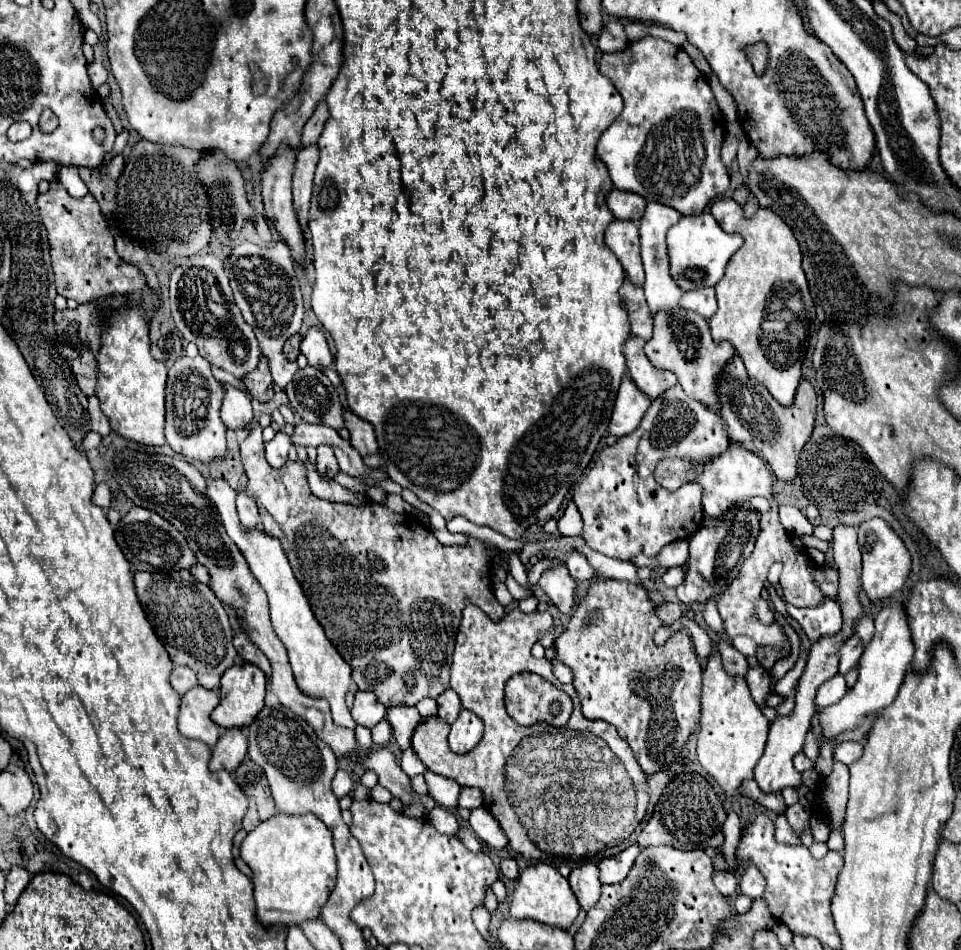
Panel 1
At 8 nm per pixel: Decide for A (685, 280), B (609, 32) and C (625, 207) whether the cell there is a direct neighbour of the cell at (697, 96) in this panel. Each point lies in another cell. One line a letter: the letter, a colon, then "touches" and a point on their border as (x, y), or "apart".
A: touches (695, 213)
B: touches (617, 51)
C: touches (632, 192)

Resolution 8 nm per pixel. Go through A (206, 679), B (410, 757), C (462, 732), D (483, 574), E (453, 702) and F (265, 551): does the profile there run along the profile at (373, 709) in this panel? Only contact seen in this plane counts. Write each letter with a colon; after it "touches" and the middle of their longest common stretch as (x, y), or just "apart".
A: apart
B: apart
C: apart
D: touches (373, 693)
E: apart
F: touches (353, 718)

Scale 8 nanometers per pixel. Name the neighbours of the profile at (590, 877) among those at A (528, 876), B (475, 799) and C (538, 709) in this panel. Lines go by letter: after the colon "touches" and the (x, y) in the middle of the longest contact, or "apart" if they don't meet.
A: touches (573, 893)
B: apart
C: apart

